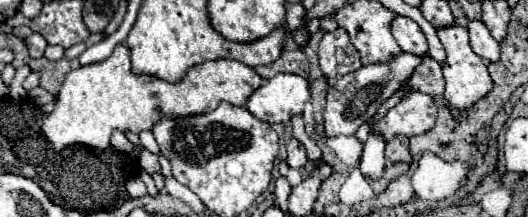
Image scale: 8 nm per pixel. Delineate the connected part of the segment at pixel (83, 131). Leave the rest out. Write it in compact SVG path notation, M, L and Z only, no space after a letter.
M119 44L107 60L91 66L81 66L67 74L57 94L55 110L41 124L41 132L55 152L61 152L73 144L107 150L109 138L115 130L139 134L143 130L151 130L157 120L205 114L215 110L221 102L245 106L249 96L263 82L263 78L253 68L237 60L223 58L193 66L181 82L171 86L169 82L155 76L133 74L129 58L129 48Z

